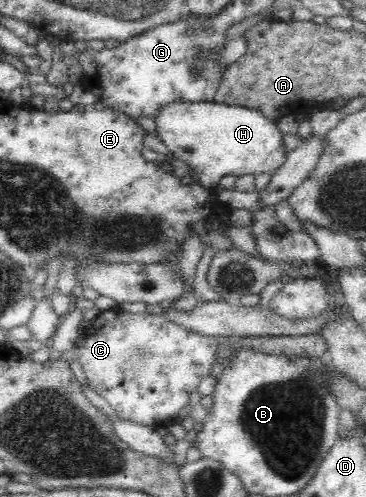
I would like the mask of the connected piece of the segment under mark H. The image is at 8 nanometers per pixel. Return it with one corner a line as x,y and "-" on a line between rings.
173,102
155,116
157,135
180,166
192,170
203,187
215,187
220,178
276,173
285,163
283,136
276,120
259,110
219,102

